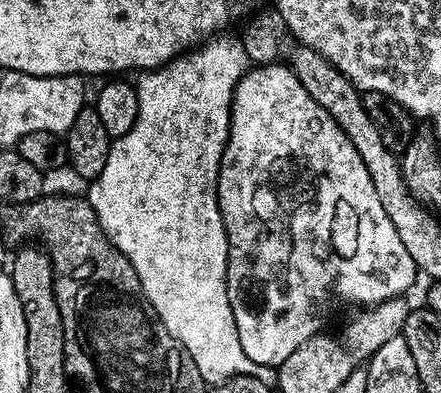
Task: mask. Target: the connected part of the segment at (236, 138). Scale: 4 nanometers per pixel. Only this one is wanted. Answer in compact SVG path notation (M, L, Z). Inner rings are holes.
M275 61L262 66L251 66L243 75L234 90L234 100L230 106L230 132L226 148L220 161L218 174L218 204L224 221L224 229L228 237L228 261L226 262L226 288L228 301L232 305L232 317L236 321L236 333L240 337L240 349L256 361L256 365L268 365L277 369L281 363L300 345L304 345L314 335L323 330L322 322L334 303L334 291L346 303L358 305L375 305L398 296L405 296L410 287L410 271L412 264L408 249L404 249L404 241L400 241L400 233L396 233L396 225L384 213L384 205L380 205L380 196L372 185L372 177L368 177L368 169L364 169L364 161L360 161L360 153L352 145L352 141L340 129L324 109L312 101L308 89L300 85L296 73L289 66Z

